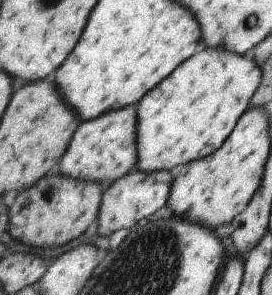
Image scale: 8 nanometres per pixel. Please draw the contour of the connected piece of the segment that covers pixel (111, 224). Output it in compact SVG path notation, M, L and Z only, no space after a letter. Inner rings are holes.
M137 168L134 172L119 179L113 186L110 186L107 193L104 194L104 201L98 218L98 233L103 236L110 236L117 230L129 229L131 231L138 226L143 218L149 218L155 212L159 212L169 198L174 171L146 173Z

